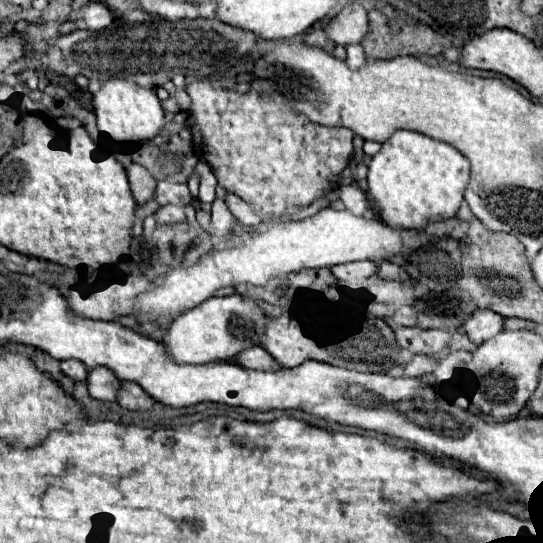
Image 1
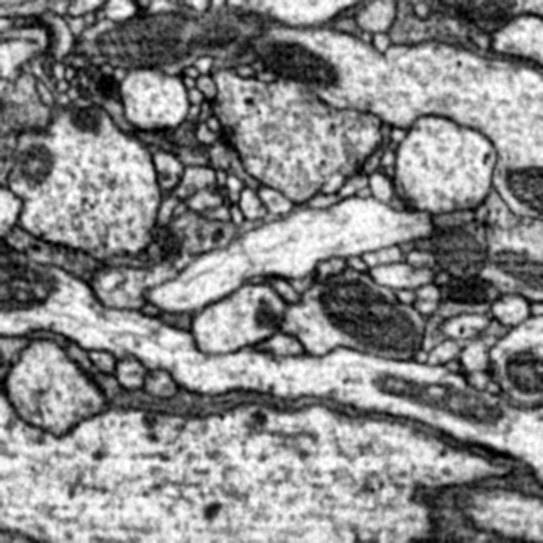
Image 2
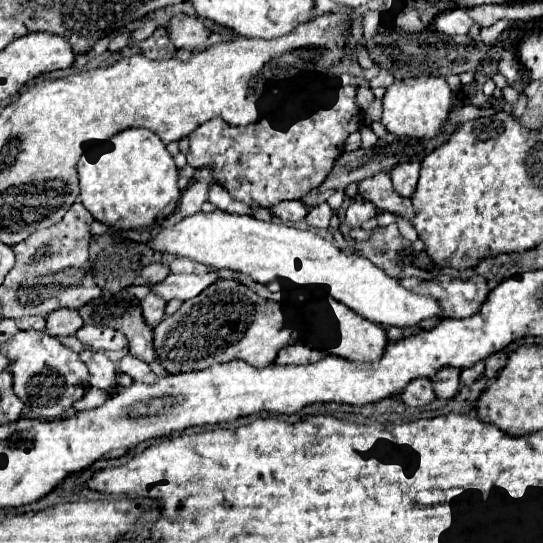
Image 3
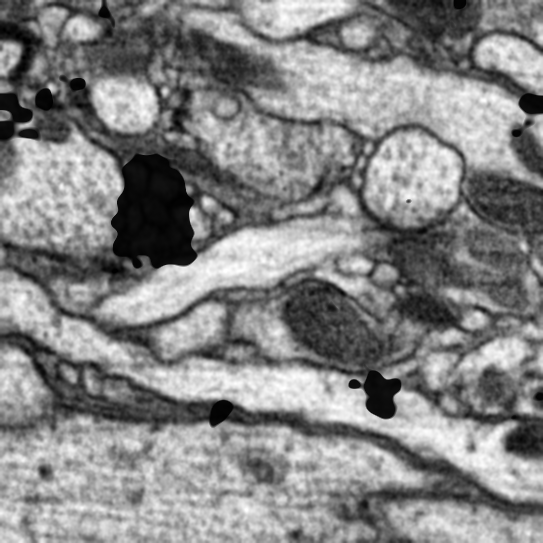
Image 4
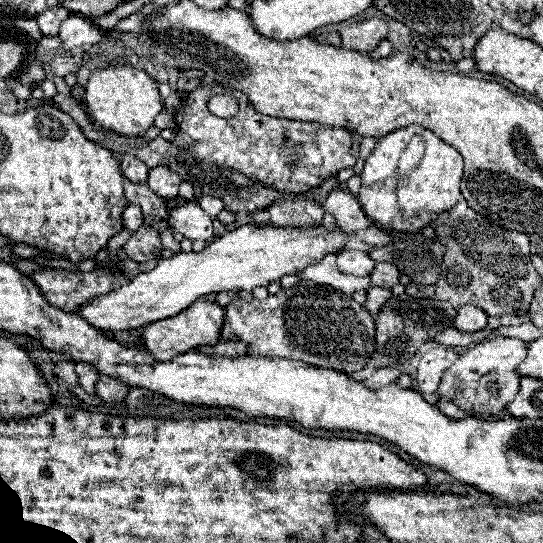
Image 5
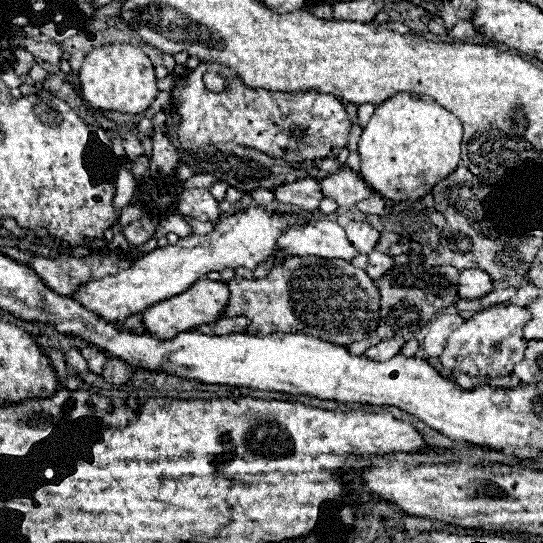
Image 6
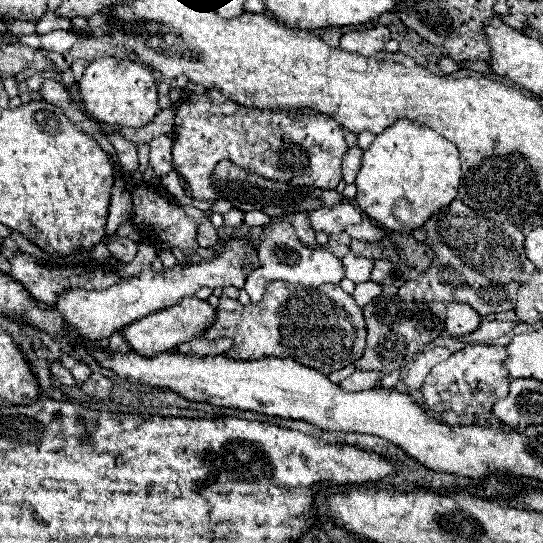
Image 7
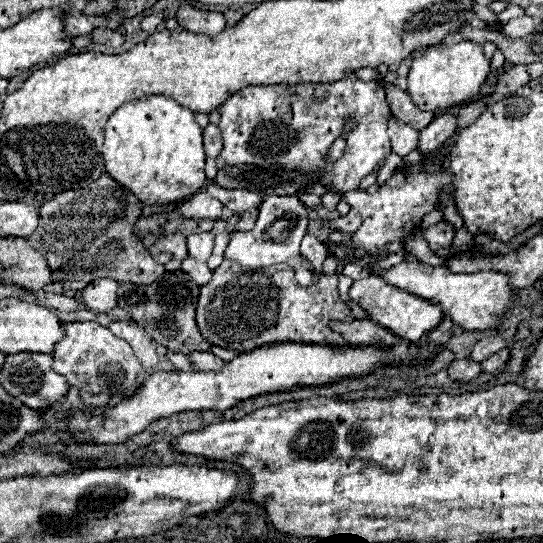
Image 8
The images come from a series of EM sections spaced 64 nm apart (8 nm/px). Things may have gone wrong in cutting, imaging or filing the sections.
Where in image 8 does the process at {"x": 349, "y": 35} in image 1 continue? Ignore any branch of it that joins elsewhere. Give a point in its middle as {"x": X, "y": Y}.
{"x": 199, "y": 22}

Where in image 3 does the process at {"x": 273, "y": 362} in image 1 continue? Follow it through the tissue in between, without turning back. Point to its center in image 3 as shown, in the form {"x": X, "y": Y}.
{"x": 299, "y": 354}

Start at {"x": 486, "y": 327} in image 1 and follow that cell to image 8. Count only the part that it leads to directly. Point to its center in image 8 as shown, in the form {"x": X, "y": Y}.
{"x": 99, "y": 296}

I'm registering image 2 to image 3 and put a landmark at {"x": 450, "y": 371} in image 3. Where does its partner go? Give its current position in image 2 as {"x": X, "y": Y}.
{"x": 122, "y": 361}

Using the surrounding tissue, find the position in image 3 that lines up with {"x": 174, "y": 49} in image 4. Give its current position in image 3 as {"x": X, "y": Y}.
{"x": 368, "y": 49}

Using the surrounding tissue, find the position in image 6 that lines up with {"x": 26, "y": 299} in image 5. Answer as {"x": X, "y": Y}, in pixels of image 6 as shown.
{"x": 34, "y": 288}

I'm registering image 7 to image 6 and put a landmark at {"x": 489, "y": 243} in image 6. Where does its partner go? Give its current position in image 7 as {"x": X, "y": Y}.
{"x": 483, "y": 279}

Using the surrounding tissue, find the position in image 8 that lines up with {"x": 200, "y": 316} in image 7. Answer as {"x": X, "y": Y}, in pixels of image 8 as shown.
{"x": 357, "y": 298}

